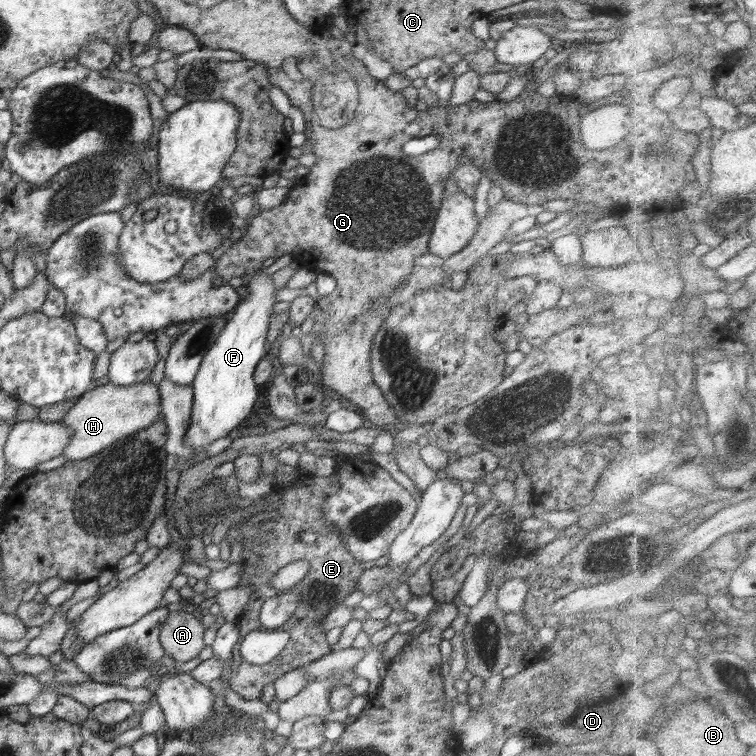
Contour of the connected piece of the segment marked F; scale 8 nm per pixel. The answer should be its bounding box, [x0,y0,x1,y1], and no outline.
[185,269,278,452]

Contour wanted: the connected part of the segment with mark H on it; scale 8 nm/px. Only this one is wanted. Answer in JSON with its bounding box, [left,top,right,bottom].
[61,380,161,461]

